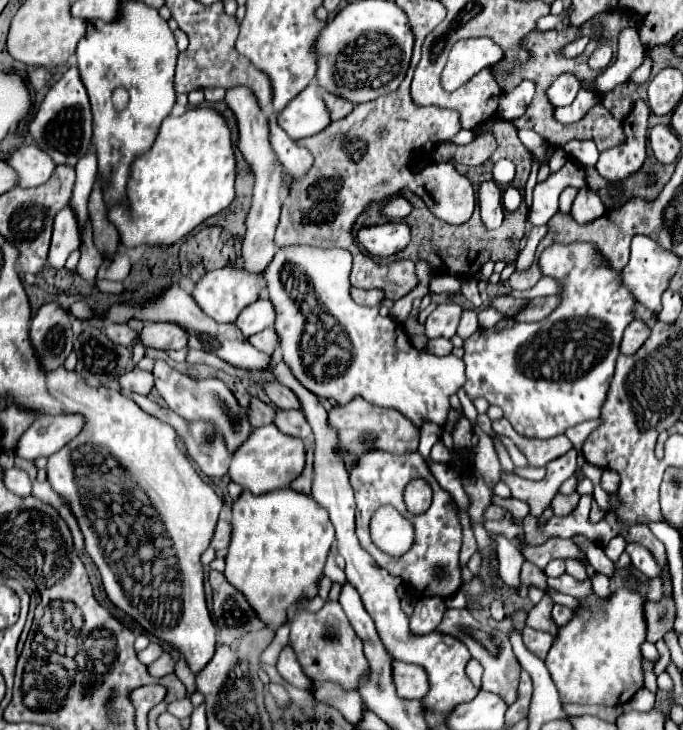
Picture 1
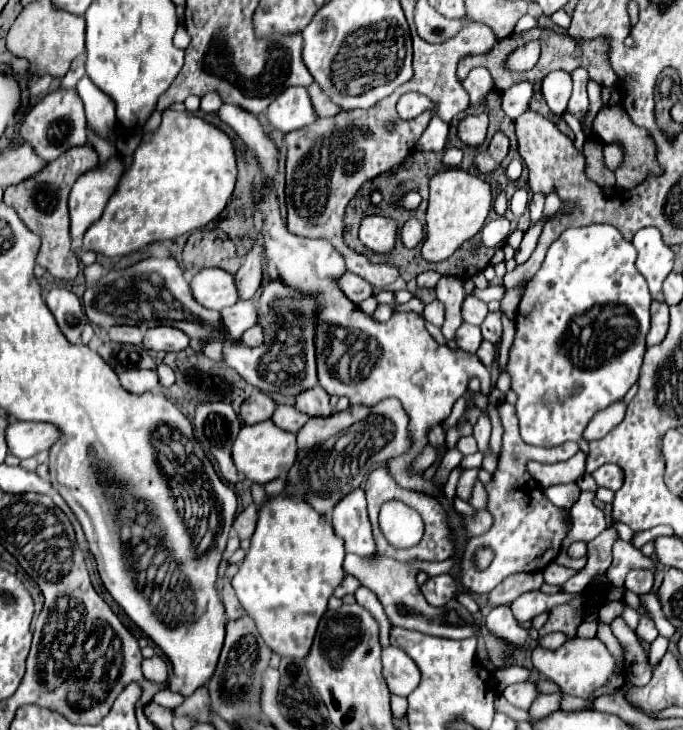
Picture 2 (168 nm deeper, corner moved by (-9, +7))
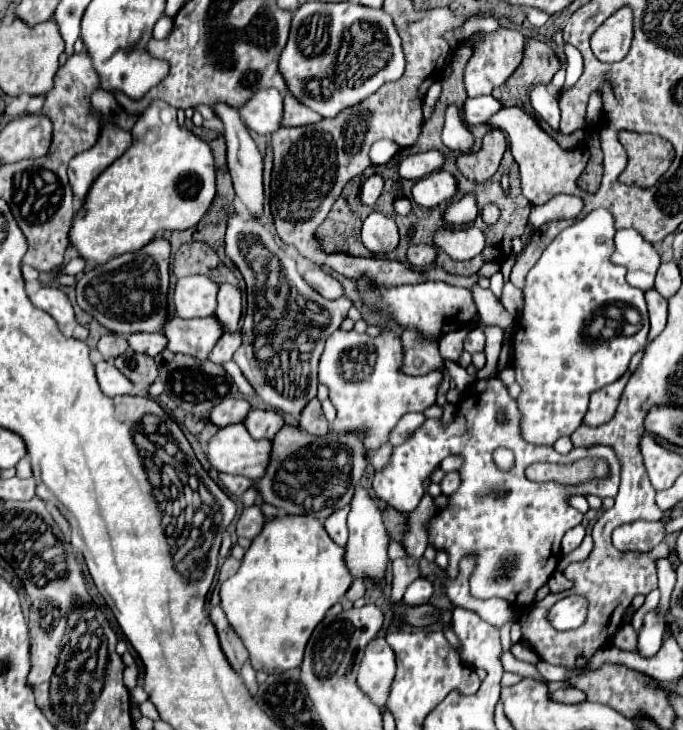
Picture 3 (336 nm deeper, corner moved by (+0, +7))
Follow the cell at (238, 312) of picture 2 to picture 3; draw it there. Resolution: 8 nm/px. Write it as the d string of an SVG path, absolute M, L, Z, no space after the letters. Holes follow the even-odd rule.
M210 314L206 318L172 318L166 324L164 334L168 336L168 350L174 354L188 354L194 358L208 358L214 344L226 332L222 322Z

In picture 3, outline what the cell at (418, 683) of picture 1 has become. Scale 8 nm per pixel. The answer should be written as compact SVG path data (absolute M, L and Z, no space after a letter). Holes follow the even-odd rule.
M376 638L370 646L366 646L366 656L358 672L358 686L372 698L374 704L386 706L394 676L396 654L384 638Z

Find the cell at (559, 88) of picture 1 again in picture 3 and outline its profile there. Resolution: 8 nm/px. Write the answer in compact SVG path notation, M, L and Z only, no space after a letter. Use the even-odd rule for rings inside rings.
M538 84L532 88L530 102L532 102L532 108L536 110L536 114L540 118L544 118L552 126L552 130L558 130L558 124L560 124L558 100L554 98L554 94L544 84Z

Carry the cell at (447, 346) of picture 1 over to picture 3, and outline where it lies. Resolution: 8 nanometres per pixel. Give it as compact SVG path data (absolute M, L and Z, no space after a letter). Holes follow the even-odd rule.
M476 326L476 328L472 328L472 330L468 332L468 336L466 336L466 340L464 340L464 350L470 352L470 354L484 350L484 332L482 332L480 326Z

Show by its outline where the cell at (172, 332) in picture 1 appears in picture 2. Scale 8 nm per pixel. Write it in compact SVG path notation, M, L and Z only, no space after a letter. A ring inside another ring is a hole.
M155 326L145 332L143 346L155 352L179 352L189 346L189 338L171 326Z

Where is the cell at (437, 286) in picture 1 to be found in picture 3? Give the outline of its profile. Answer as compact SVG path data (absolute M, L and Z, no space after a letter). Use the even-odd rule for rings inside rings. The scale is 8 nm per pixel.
M508 280L508 282L504 282L500 302L512 316L518 316L518 310L522 310L522 292L518 288L514 288Z

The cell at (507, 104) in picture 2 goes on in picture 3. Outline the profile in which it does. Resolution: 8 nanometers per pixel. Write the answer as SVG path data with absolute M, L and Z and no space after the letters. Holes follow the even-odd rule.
M478 96L470 98L464 104L464 120L468 124L484 124L490 116L494 116L498 110L502 110L502 102L494 96Z

